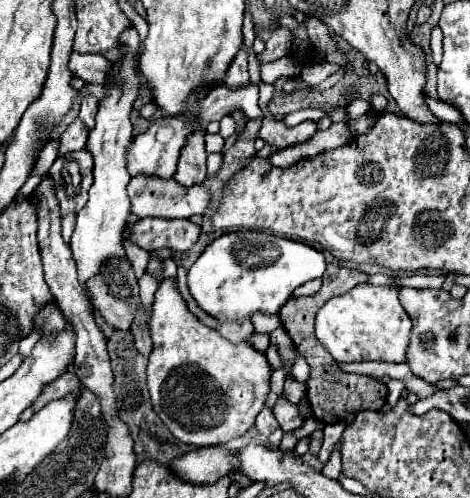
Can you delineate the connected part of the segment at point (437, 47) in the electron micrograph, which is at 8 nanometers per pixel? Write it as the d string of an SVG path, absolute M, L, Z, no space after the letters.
M435 26L431 30L431 52L433 52L433 62L439 66L441 64L441 40L443 40L443 34L441 34L441 28Z

